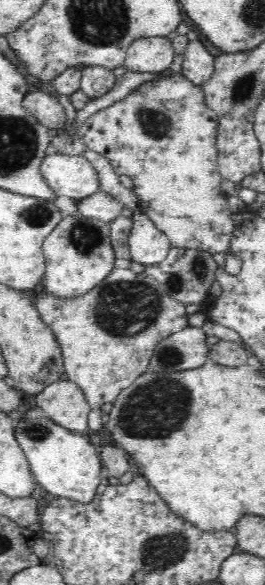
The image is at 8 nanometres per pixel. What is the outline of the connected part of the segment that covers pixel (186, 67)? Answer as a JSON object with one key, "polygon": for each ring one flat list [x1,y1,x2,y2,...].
{"polygon":[[199,40,189,41,182,54,181,74,195,85,207,82,214,69,214,57]]}

